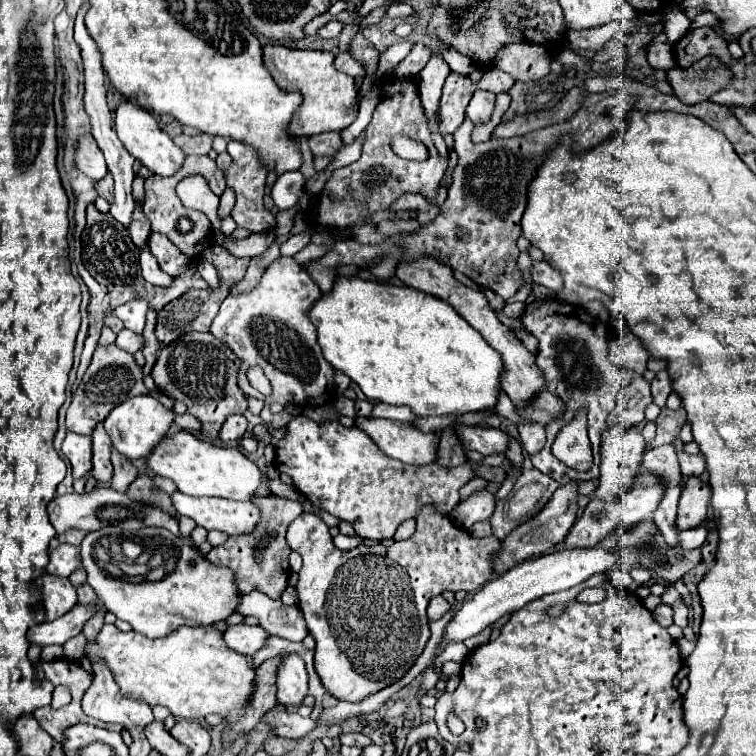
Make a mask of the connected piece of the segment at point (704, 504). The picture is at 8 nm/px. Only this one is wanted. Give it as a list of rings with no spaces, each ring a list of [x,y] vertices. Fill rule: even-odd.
[[[696,475],[688,477],[682,487],[676,527],[678,529],[692,529],[692,527],[702,525],[702,521],[708,517],[710,497],[712,497],[712,489],[708,483],[704,483]]]

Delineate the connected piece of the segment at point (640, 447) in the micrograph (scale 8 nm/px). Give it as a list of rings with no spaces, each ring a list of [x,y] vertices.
[[[610,425],[610,429],[602,433],[602,465],[600,465],[600,483],[596,489],[596,497],[606,501],[616,501],[618,497],[622,497],[630,489],[634,477],[638,475],[642,451],[644,451],[644,439],[636,425],[632,425],[630,429],[622,425]]]

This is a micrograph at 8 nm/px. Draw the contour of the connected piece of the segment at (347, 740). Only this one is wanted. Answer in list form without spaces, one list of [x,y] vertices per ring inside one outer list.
[[[344,733],[344,735],[340,735],[340,741],[342,741],[342,745],[356,745],[356,747],[360,747],[360,749],[372,743],[372,741],[370,741],[366,735],[362,735],[362,733]]]

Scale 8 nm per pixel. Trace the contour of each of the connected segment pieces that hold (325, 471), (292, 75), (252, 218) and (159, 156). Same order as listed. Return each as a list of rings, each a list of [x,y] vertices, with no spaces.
[[[298,415],[286,425],[284,437],[276,445],[276,461],[280,473],[292,477],[294,487],[318,509],[352,523],[354,531],[364,539],[390,539],[396,527],[416,515],[422,505],[436,505],[440,511],[452,511],[460,501],[458,489],[468,483],[474,473],[464,463],[454,469],[440,465],[406,465],[386,457],[376,443],[356,425],[344,427],[338,419],[314,421]]]
[[[278,43],[264,45],[264,65],[270,71],[272,79],[282,91],[300,91],[302,93],[302,105],[294,113],[288,133],[294,137],[302,135],[316,135],[324,131],[338,131],[346,129],[358,115],[356,107],[356,87],[354,77],[340,73],[332,61],[334,55],[328,51],[302,51],[292,49]]]
[[[238,141],[228,143],[228,153],[232,157],[232,165],[228,171],[224,171],[224,175],[226,175],[228,187],[232,187],[236,191],[236,205],[232,209],[234,221],[238,223],[238,227],[248,229],[250,233],[262,233],[262,231],[276,229],[276,217],[272,215],[270,209],[264,207],[264,201],[262,201],[268,169],[262,165],[258,153],[254,153],[254,149],[250,149],[250,145],[238,143]]]
[[[124,101],[118,105],[116,109],[116,133],[118,139],[122,141],[122,145],[136,157],[142,161],[142,165],[146,169],[150,169],[150,173],[158,173],[158,175],[174,175],[184,161],[184,151],[180,147],[174,145],[174,141],[168,137],[166,131],[162,131],[162,127],[158,125],[158,119],[148,113],[146,109],[142,109],[140,105],[132,103],[132,101]]]

